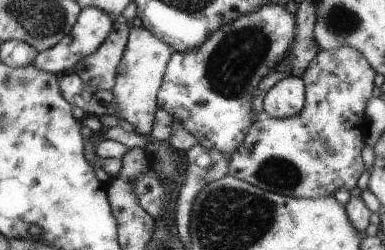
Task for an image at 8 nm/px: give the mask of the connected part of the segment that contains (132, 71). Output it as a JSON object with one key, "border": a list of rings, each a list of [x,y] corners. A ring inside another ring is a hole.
{"border":[[[143,26],[130,29],[129,42],[126,44],[125,54],[118,67],[117,82],[115,83],[116,117],[133,124],[139,134],[149,136],[155,122],[155,112],[158,109],[158,92],[161,90],[165,78],[167,64],[174,56],[174,49],[166,41],[148,32]]]}

